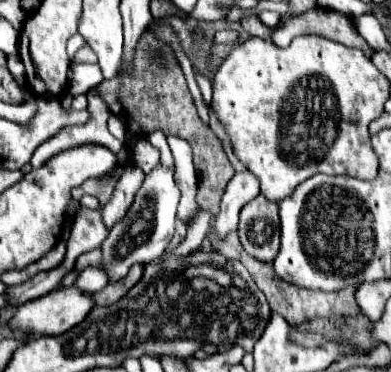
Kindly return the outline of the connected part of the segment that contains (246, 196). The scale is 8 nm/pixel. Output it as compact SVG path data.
M243 170L237 172L231 182L227 184L227 190L221 200L221 212L215 218L215 230L219 236L225 236L231 230L237 230L239 224L239 212L241 208L251 202L255 196L259 196L259 180L253 172Z

